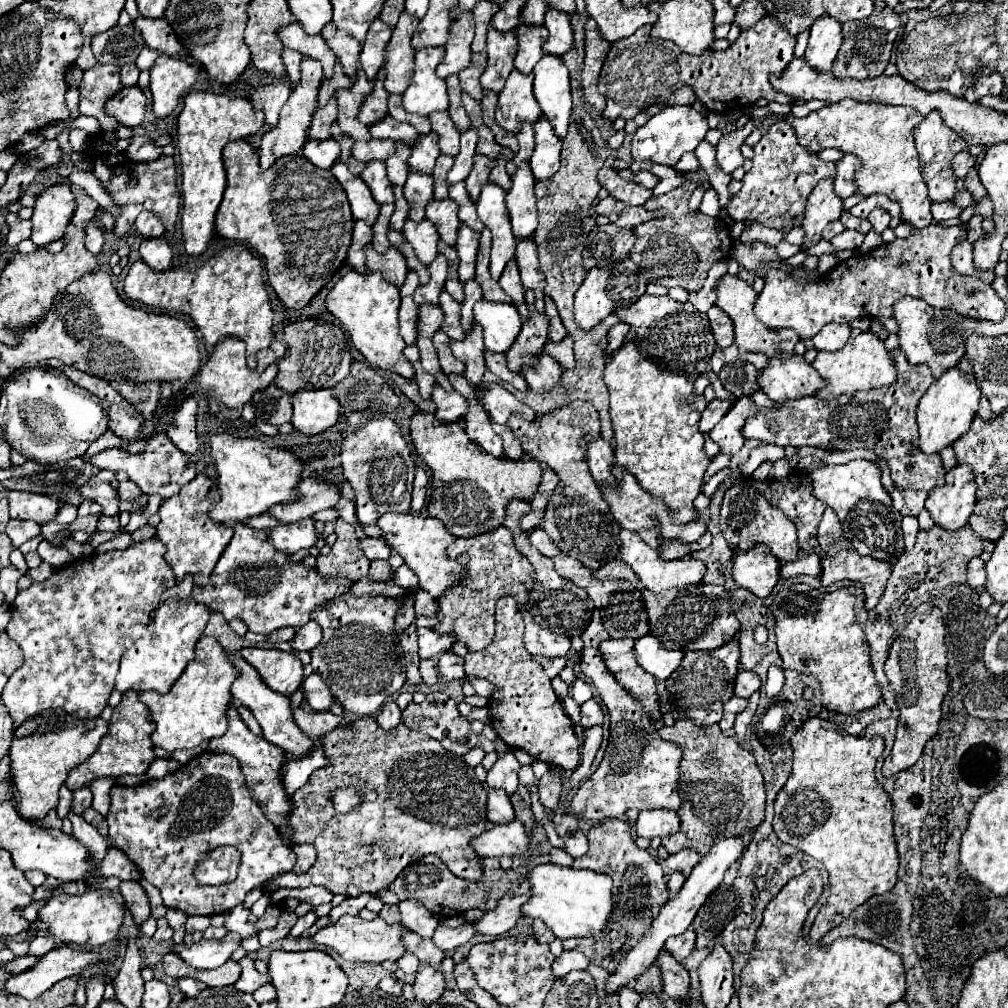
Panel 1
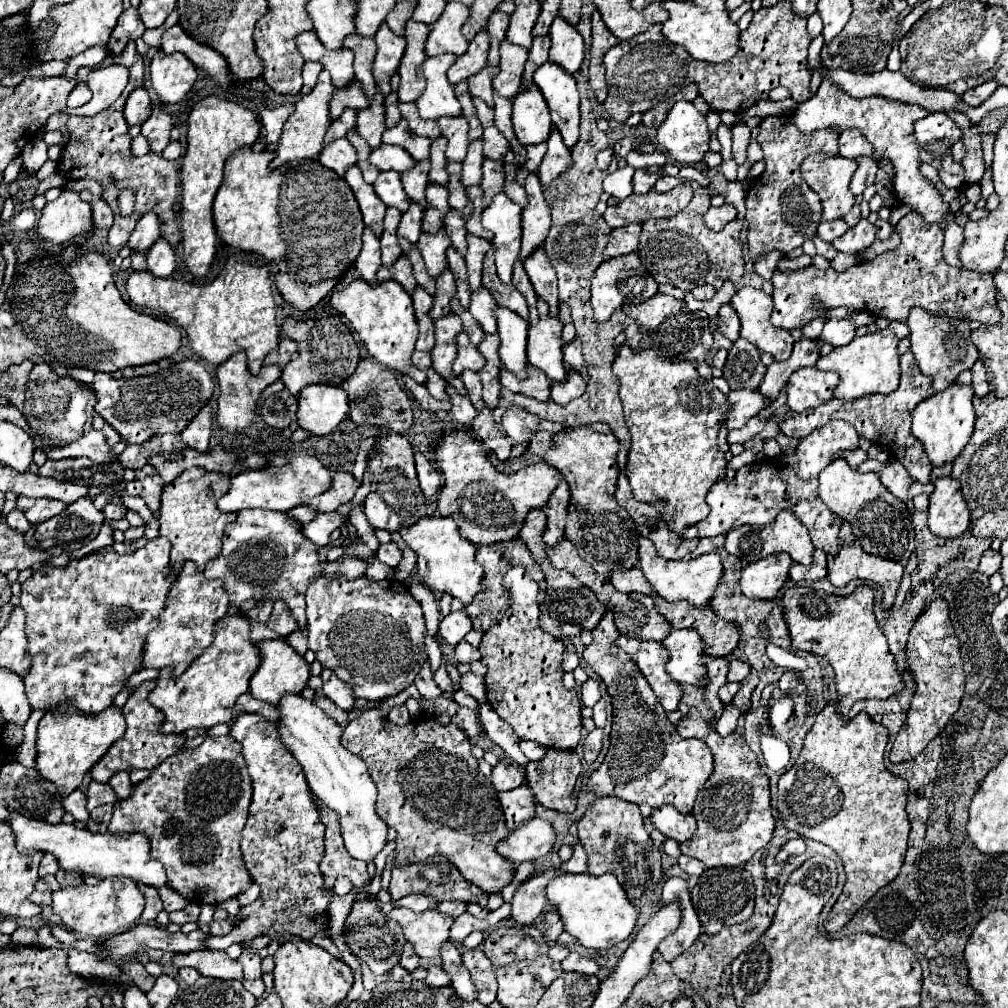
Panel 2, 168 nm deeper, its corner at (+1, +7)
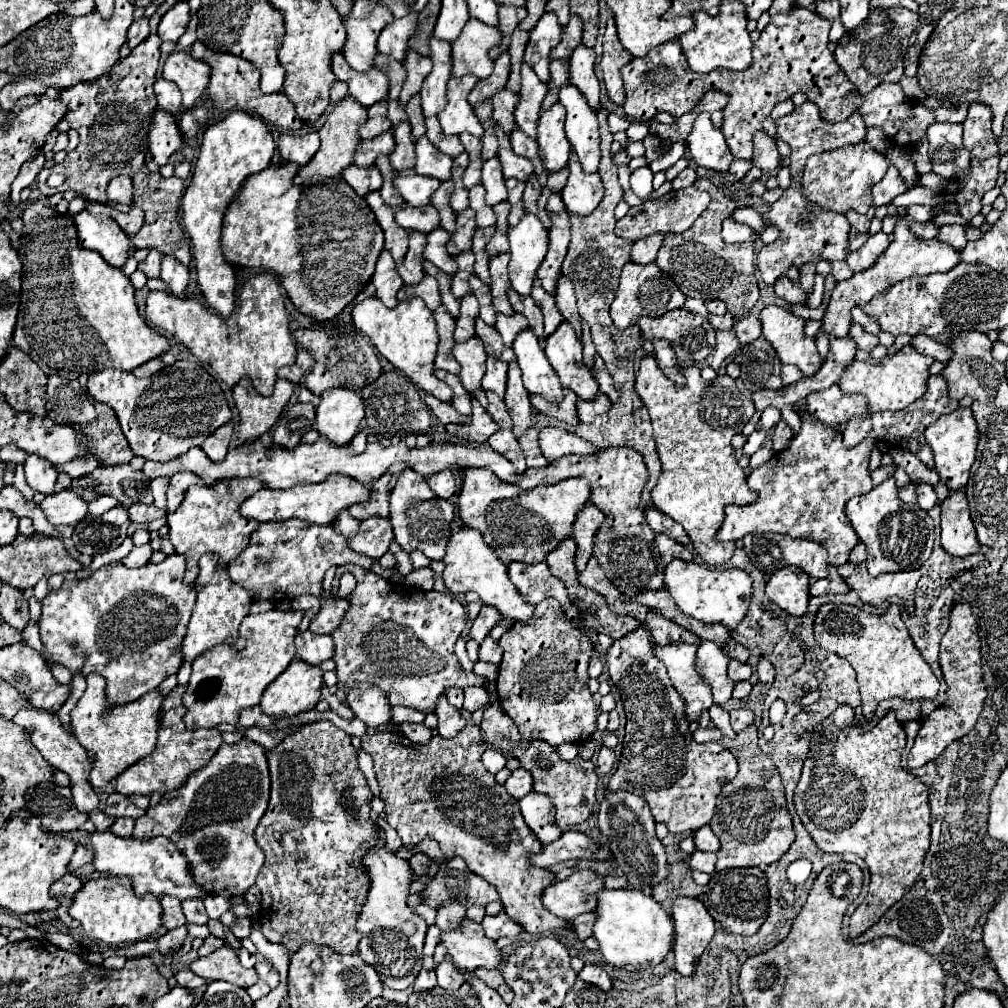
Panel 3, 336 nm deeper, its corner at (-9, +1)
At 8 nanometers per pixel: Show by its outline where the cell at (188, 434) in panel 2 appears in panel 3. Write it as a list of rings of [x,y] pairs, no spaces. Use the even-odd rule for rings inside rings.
[[[232,423],[218,427],[212,435],[206,437],[206,441],[202,443],[204,453],[212,459],[212,461],[224,461],[226,453],[228,453],[228,445],[232,439]]]

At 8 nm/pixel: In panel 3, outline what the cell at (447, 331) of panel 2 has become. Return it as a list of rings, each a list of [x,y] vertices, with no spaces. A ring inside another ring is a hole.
[[[474,335],[470,339],[466,339],[464,343],[456,343],[452,349],[456,361],[460,363],[460,381],[464,385],[464,389],[468,389],[468,393],[472,397],[476,397],[484,407],[486,407],[486,395],[480,389],[480,379],[482,373],[486,371],[486,351],[482,347],[482,341]]]

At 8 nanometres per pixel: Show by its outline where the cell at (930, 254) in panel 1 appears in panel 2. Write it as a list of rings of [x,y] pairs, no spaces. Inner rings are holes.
[[[908,213],[904,215],[898,225],[898,233],[902,235],[902,243],[894,249],[888,251],[880,257],[876,257],[870,263],[860,263],[850,267],[844,273],[836,273],[832,267],[828,269],[816,269],[816,267],[806,267],[794,273],[780,273],[774,271],[772,283],[774,283],[774,313],[772,313],[772,325],[782,327],[782,329],[802,329],[806,323],[810,323],[816,317],[824,317],[824,309],[834,309],[834,307],[850,307],[858,311],[868,311],[878,317],[886,317],[888,321],[906,321],[908,313],[912,307],[922,307],[930,315],[946,315],[946,317],[958,317],[958,319],[968,319],[968,321],[980,321],[994,325],[1002,319],[1002,313],[996,307],[996,285],[990,273],[976,273],[968,271],[964,267],[952,267],[944,261],[942,255],[942,245],[944,245],[944,231],[938,223],[924,223],[920,215]],[[814,303],[820,303],[820,309],[814,309]]]

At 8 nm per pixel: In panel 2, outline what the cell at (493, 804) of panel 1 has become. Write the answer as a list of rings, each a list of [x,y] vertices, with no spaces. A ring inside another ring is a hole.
[[[520,785],[518,789],[498,793],[498,797],[510,831],[520,827],[520,823],[536,817],[536,799],[528,785]]]

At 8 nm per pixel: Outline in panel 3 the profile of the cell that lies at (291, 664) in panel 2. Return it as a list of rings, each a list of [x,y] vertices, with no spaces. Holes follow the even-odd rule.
[[[294,659],[294,663],[266,687],[260,701],[262,711],[274,717],[294,717],[314,709],[320,701],[322,675],[320,667]]]

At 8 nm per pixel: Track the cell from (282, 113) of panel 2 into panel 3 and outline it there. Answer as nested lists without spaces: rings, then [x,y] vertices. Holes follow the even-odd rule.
[[[282,133],[278,139],[278,151],[284,161],[294,161],[298,165],[306,165],[310,157],[318,151],[318,135],[316,133]]]

